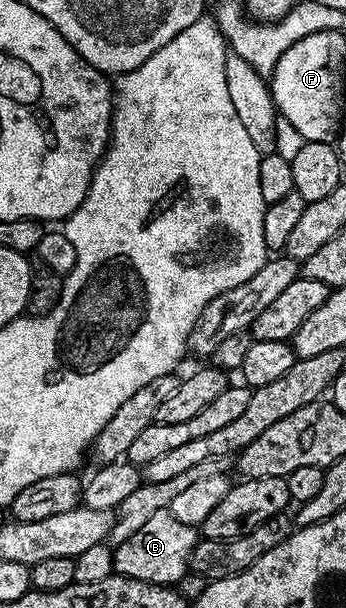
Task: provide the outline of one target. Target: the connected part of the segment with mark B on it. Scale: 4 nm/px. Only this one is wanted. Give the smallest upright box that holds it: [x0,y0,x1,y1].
[113,510,199,587]

